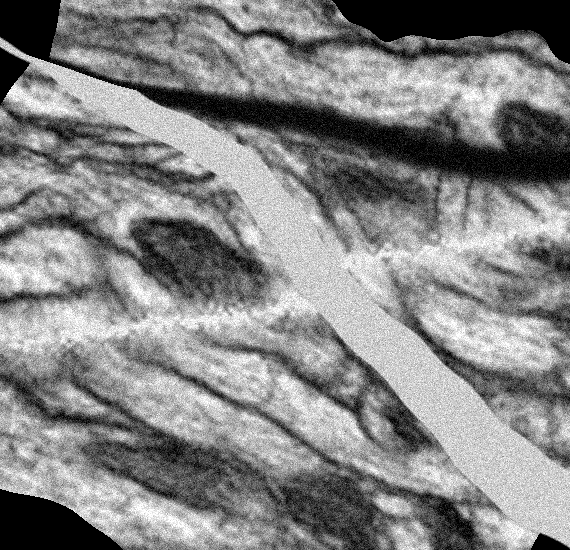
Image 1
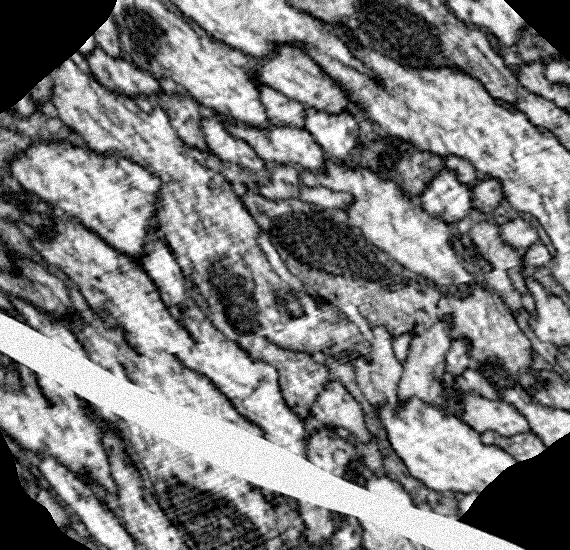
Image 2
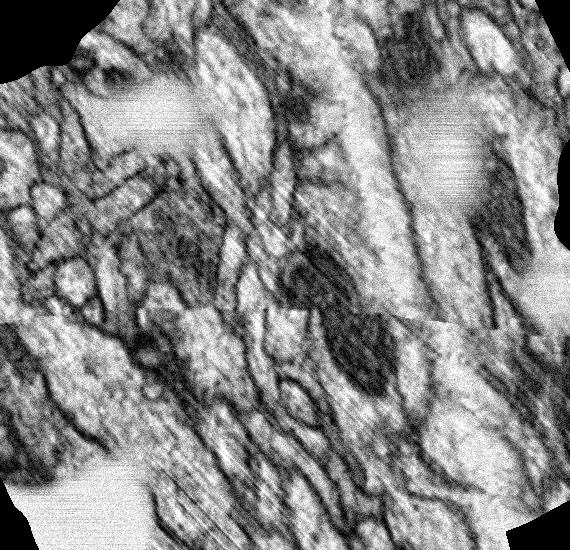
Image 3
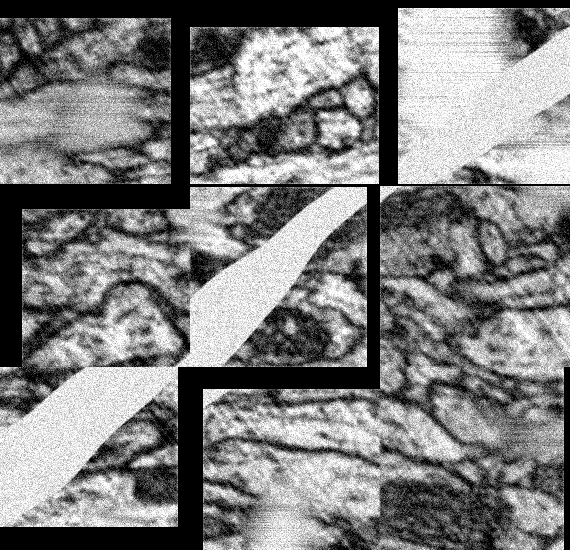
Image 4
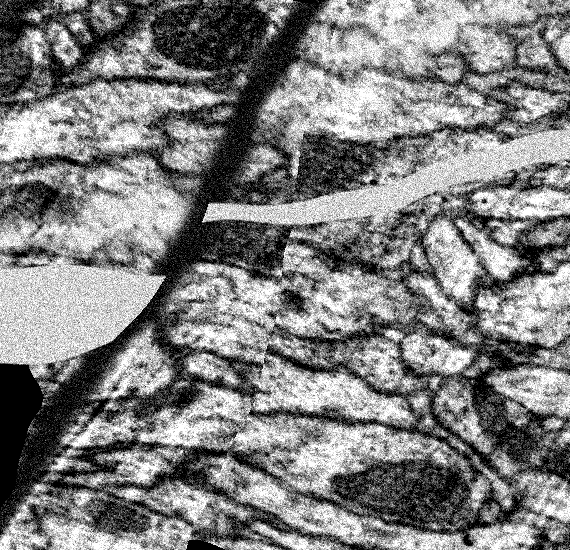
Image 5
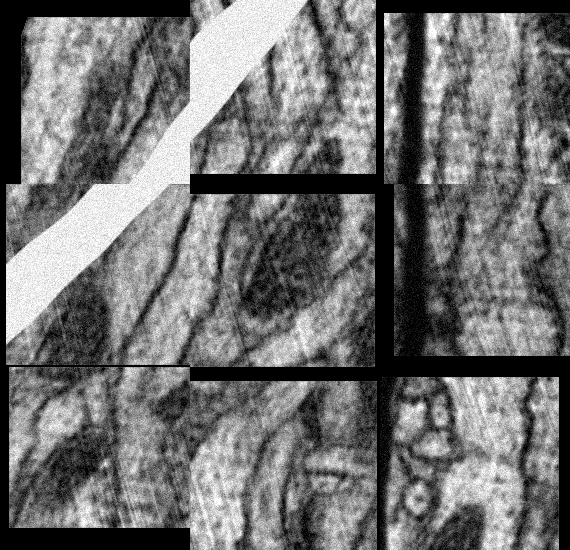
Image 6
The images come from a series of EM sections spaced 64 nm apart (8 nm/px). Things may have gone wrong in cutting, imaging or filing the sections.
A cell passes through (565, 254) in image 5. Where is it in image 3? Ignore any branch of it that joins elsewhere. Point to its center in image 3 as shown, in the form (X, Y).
(123, 8)

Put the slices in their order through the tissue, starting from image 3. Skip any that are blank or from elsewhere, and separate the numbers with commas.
3, 1, 6, 4, 2, 5

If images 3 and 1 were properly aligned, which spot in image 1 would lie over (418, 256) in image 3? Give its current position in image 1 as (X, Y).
(192, 380)

